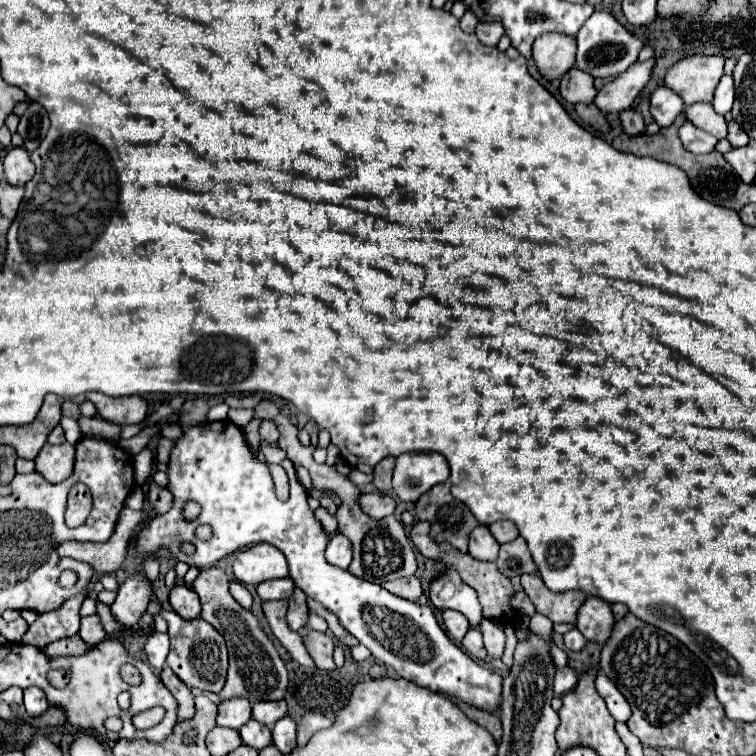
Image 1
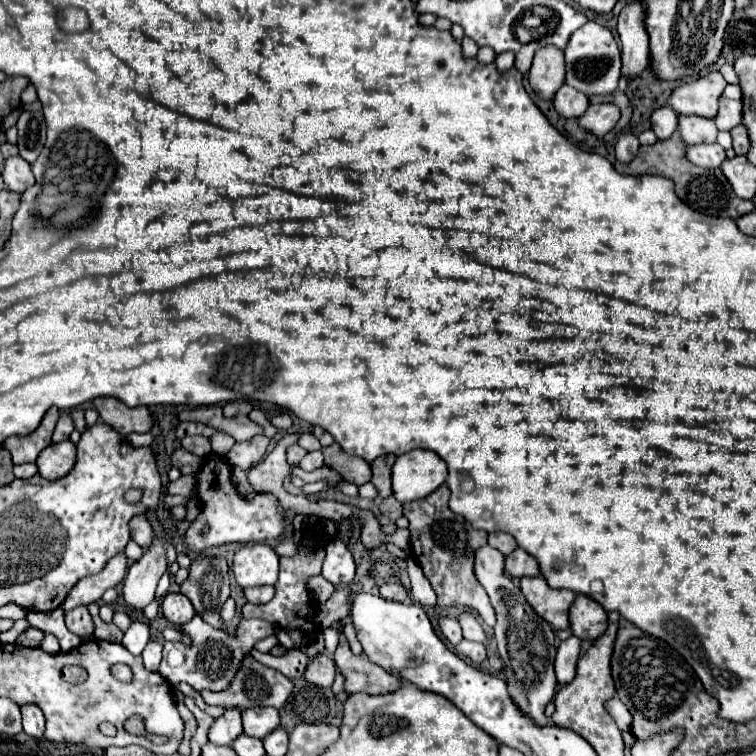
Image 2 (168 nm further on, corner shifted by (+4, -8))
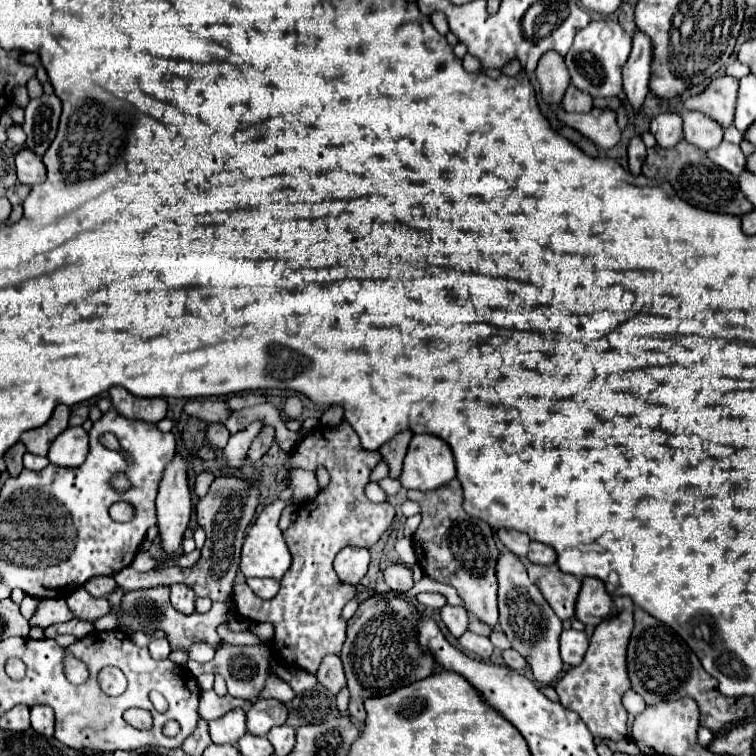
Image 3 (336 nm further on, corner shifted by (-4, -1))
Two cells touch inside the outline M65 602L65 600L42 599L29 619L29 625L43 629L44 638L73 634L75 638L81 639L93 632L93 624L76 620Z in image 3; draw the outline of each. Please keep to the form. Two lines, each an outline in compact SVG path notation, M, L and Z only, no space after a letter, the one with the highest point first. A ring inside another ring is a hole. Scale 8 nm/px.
M42 599L28 623L30 626L45 630L53 624L63 623L74 619L65 600Z
M75 618L63 623L53 624L43 630L44 638L57 638L57 635L71 635L81 639L93 632L94 626L88 621L76 620Z

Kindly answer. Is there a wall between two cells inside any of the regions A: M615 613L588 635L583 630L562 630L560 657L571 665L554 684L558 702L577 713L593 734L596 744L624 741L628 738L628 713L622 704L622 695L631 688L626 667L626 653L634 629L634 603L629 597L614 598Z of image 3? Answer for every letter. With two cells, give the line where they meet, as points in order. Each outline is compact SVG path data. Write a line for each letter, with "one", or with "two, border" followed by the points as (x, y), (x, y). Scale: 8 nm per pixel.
A: two, border (589, 635), (588, 646), (582, 661), (571, 668)

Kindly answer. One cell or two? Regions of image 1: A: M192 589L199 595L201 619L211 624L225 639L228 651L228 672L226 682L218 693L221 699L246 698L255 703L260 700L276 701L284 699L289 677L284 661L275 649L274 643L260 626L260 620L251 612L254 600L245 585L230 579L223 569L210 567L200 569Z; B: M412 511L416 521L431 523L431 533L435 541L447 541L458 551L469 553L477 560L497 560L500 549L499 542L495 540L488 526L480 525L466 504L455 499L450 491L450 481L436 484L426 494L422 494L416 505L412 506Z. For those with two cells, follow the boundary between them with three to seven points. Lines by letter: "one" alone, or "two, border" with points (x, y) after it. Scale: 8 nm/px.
A: two, border (230, 581), (229, 592), (244, 607), (249, 609)
B: two, border (479, 525), (468, 536), (468, 552)

